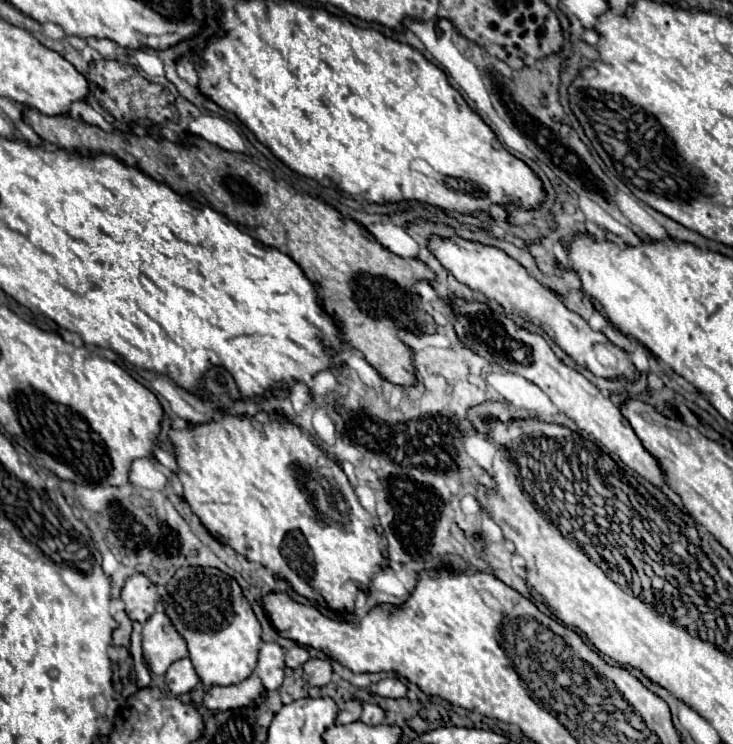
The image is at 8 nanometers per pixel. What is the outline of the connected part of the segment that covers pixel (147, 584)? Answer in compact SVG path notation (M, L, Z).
M134 573L122 587L122 599L126 601L126 613L132 621L146 623L160 601L156 585L142 573Z

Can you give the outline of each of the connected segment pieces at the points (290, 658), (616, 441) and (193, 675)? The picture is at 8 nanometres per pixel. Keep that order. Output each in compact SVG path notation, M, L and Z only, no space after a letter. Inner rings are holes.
M300 645L292 647L292 649L286 653L286 665L288 665L288 663L294 663L294 667L302 667L308 659L310 659L308 651L306 651L304 647L300 647Z
M450 297L448 305L452 309L454 331L462 347L478 353L480 357L488 359L494 365L500 365L506 371L512 371L532 381L552 399L558 411L568 415L582 431L586 431L596 441L600 441L608 451L616 453L626 467L630 467L632 471L636 471L638 475L642 475L654 485L664 481L664 473L660 471L656 459L642 447L630 423L620 415L620 409L608 397L604 397L600 389L594 383L590 383L584 375L580 375L572 367L566 367L554 355L554 351L550 349L548 341L542 335L518 327L512 319L508 319L504 313L492 311L486 303L472 303L468 299Z
M188 657L174 661L170 665L170 669L166 671L166 685L170 687L170 691L174 695L182 695L182 693L192 691L198 685L198 681L200 681L200 677Z

